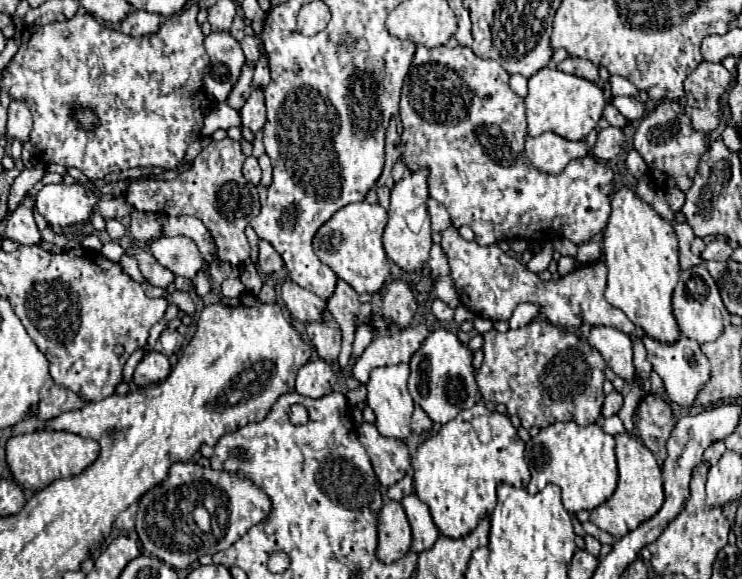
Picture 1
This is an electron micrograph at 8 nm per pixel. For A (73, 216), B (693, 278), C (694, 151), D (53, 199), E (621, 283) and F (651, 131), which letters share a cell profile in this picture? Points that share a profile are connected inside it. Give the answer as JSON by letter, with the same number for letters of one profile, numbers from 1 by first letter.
{"A":1,"B":2,"C":3,"D":1,"E":4,"F":3}

